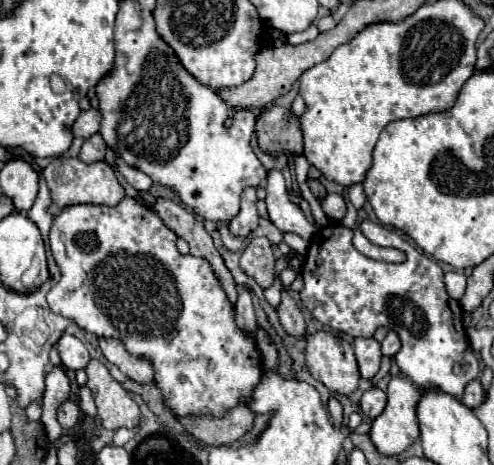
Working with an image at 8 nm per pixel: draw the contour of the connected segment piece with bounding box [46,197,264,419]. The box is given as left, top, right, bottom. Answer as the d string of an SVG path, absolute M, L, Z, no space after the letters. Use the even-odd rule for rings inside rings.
M132 197L116 207L70 205L58 213L50 229L50 249L62 277L46 299L54 313L68 317L84 331L96 337L114 337L124 343L130 355L148 359L154 367L154 383L174 417L208 415L220 419L232 407L252 399L264 365L254 337L238 329L234 305L228 301L210 263L202 257L178 253L176 239L176 233L152 209L142 207Z

